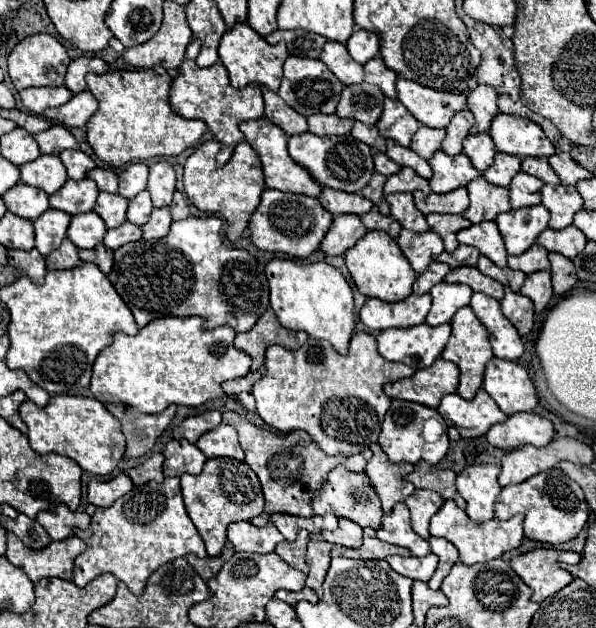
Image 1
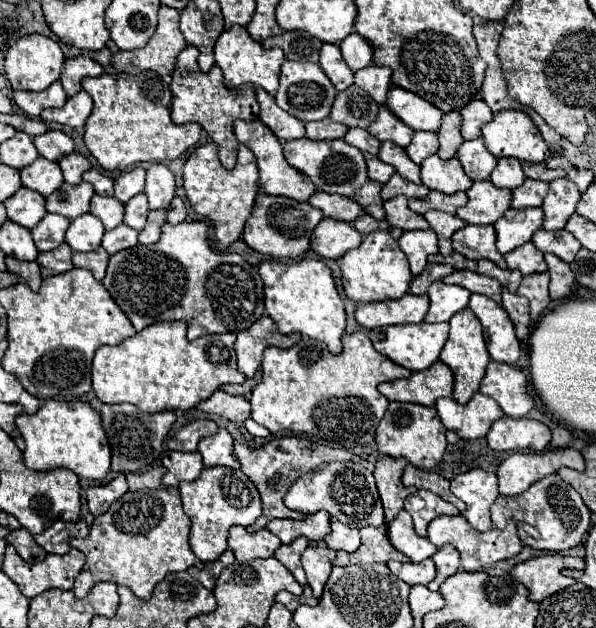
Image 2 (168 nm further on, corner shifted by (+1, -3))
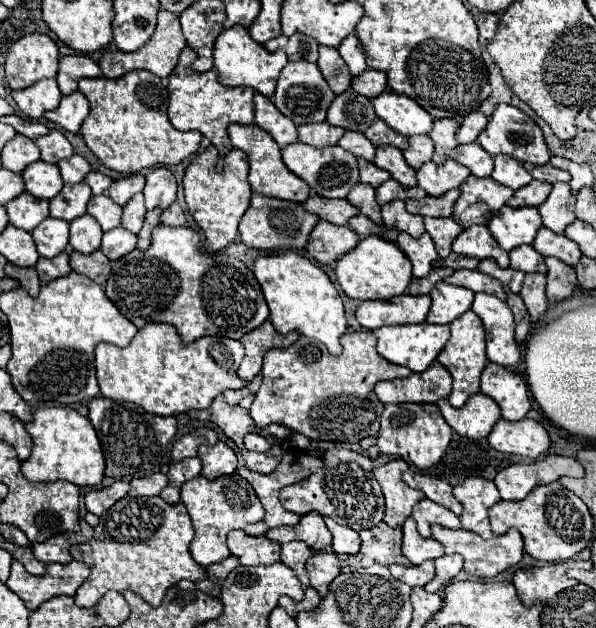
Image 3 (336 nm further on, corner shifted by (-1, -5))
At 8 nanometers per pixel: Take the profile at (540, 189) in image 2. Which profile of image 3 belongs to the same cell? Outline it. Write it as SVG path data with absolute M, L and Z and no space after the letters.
M532 180L524 188L518 188L514 196L508 200L508 206L518 208L518 206L540 206L544 198L550 194L552 184L542 182L542 180Z

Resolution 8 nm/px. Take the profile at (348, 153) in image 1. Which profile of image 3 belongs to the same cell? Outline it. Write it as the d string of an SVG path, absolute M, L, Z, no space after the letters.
M294 142L282 150L282 160L292 174L302 178L316 194L324 198L346 198L348 190L358 182L358 160L354 154L340 150L340 146L328 146L318 150L308 144Z

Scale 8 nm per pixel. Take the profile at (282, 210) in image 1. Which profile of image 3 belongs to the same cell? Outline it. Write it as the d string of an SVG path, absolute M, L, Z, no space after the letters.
M252 194L250 208L242 216L238 232L240 232L240 240L250 248L258 248L258 250L298 250L298 248L306 246L308 236L314 230L314 226L318 224L318 220L320 218L316 218L316 214L308 214L302 208L302 204L292 204L292 202L270 198L270 196L264 196L264 194Z

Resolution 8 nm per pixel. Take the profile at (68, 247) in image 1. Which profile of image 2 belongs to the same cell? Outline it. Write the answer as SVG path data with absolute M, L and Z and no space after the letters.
M64 242L54 252L40 252L36 262L40 264L42 278L68 272L68 270L74 268L74 264L72 264L72 248Z

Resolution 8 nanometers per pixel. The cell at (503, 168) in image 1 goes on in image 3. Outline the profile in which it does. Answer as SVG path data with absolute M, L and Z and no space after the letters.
M496 156L494 158L492 178L498 184L508 186L512 190L518 190L518 188L526 186L528 182L532 182L532 176L522 168L522 164L510 156Z

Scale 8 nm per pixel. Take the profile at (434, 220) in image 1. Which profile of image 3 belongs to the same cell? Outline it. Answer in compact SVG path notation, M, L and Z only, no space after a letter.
M426 216L424 226L426 226L426 232L430 234L430 238L436 244L440 258L446 258L450 254L452 242L464 230L454 218L430 218L430 216Z

